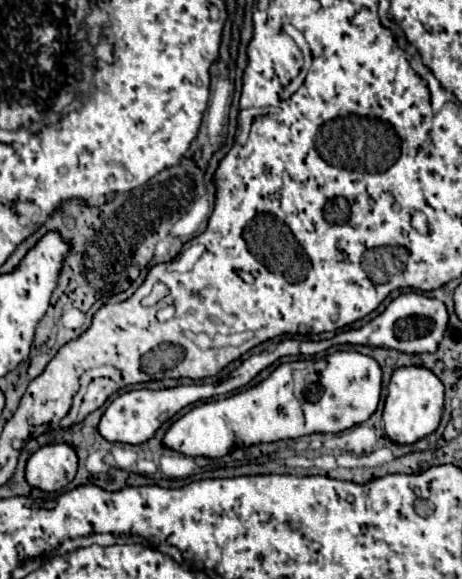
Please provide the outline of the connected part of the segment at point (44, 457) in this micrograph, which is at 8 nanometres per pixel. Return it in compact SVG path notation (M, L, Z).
M48 444L38 448L26 462L26 482L42 492L62 490L74 480L78 458L68 444Z

